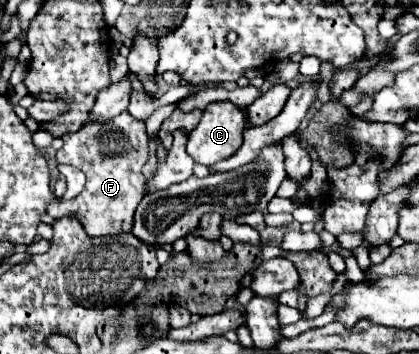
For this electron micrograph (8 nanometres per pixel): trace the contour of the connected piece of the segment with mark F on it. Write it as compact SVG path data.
M124 112L108 124L88 122L78 132L62 136L62 140L64 146L56 152L56 160L82 170L86 174L86 188L72 200L50 202L46 206L46 214L56 220L76 214L76 220L92 238L130 232L136 204L142 200L146 188L146 178L142 176L142 166L148 160L148 136L144 122Z

